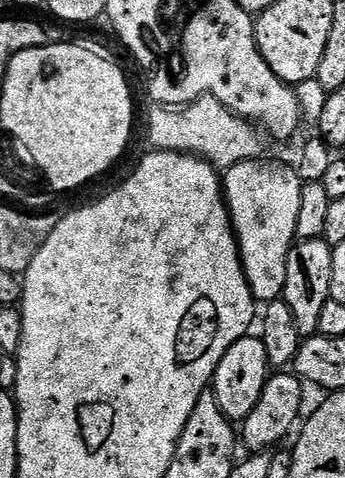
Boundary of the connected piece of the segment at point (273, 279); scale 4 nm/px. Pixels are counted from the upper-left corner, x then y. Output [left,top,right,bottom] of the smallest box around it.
[222,158,304,304]

